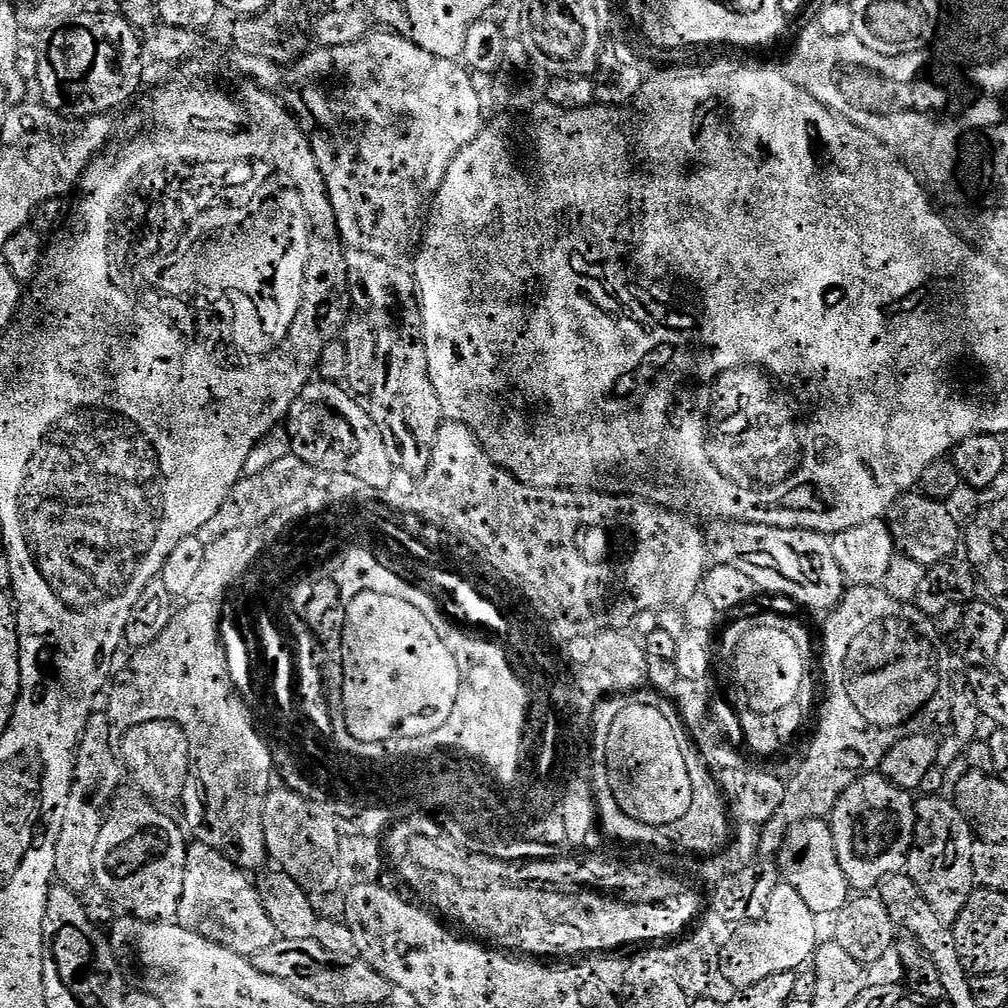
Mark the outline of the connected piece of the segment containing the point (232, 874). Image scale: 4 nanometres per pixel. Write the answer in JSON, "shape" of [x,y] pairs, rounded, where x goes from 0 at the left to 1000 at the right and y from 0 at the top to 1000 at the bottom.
{"shape":[[[197,835],[188,836],[187,846],[185,847],[185,867],[183,868],[183,874],[181,875],[181,891],[177,895],[177,907],[174,911],[174,916],[180,917],[185,923],[188,923],[192,927],[196,927],[200,931],[204,931],[208,935],[213,937],[219,937],[224,938],[228,942],[232,942],[237,948],[243,950],[251,950],[256,947],[258,942],[269,938],[276,931],[276,919],[272,915],[268,915],[268,907],[264,907],[262,902],[262,890],[257,880],[253,881],[250,878],[250,873],[233,857],[230,853],[225,853],[227,850],[223,846],[217,845],[212,839],[204,839]]]}

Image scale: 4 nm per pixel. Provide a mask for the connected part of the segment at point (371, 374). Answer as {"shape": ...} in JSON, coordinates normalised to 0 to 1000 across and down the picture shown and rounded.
{"shape":[[[350,286],[349,310],[339,330],[339,335],[342,336],[339,352],[330,351],[330,346],[327,345],[321,347],[314,365],[316,376],[340,381],[353,393],[360,393],[361,390],[367,395],[373,393],[372,383],[378,380],[380,373],[379,359],[375,354],[375,331],[380,325],[377,313],[367,304],[364,291]]]}

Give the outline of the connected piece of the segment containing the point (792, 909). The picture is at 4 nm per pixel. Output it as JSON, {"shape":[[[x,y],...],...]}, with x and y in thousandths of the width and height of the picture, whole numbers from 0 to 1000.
{"shape":[[[777,875],[771,877],[770,883],[751,881],[743,891],[740,909],[726,911],[720,927],[709,928],[715,941],[712,948],[714,964],[729,983],[747,978],[771,964],[791,963],[809,949],[814,936],[813,911],[788,879]]]}

